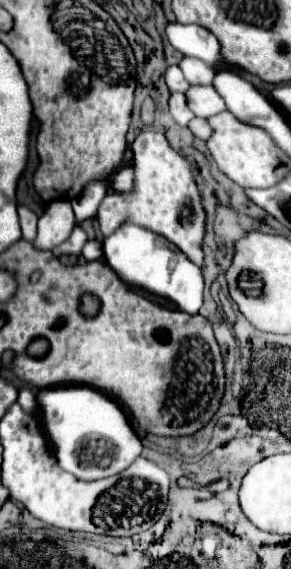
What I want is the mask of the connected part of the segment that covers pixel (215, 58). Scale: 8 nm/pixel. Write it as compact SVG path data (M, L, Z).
M169 23L165 27L165 35L167 35L167 41L177 51L181 51L187 57L195 57L195 59L205 61L209 67L213 67L215 73L239 69L239 65L225 61L225 57L221 55L219 39L201 25Z

